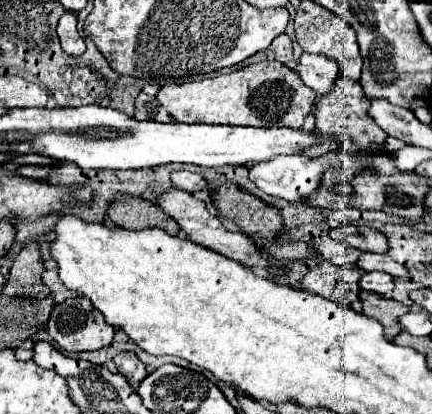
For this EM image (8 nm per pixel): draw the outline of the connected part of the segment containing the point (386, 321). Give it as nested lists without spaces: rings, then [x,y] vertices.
[[[366,290],[360,292],[360,300],[362,300],[362,312],[370,318],[376,318],[384,326],[384,338],[394,340],[394,336],[400,332],[400,326],[396,320],[398,316],[406,314],[410,308],[396,300],[386,300]]]

